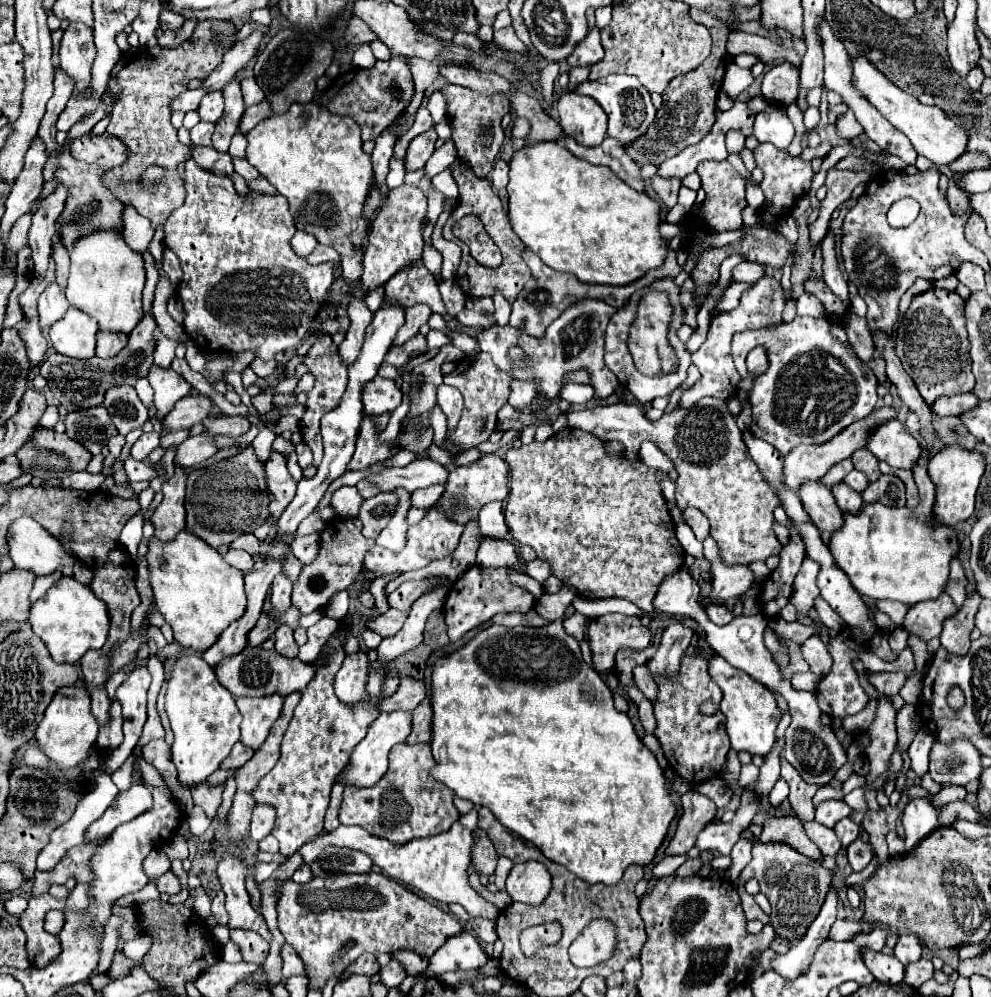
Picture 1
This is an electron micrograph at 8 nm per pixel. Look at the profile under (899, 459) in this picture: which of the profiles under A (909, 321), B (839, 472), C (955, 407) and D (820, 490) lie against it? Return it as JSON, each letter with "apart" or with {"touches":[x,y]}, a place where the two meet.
{"A":"apart","B":"apart","C":"apart","D":"apart"}

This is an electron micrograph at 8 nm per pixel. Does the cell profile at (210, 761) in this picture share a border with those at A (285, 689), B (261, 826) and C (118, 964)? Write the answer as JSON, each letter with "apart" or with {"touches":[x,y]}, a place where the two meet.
{"A":{"touches":[222,684]},"B":"apart","C":"apart"}

